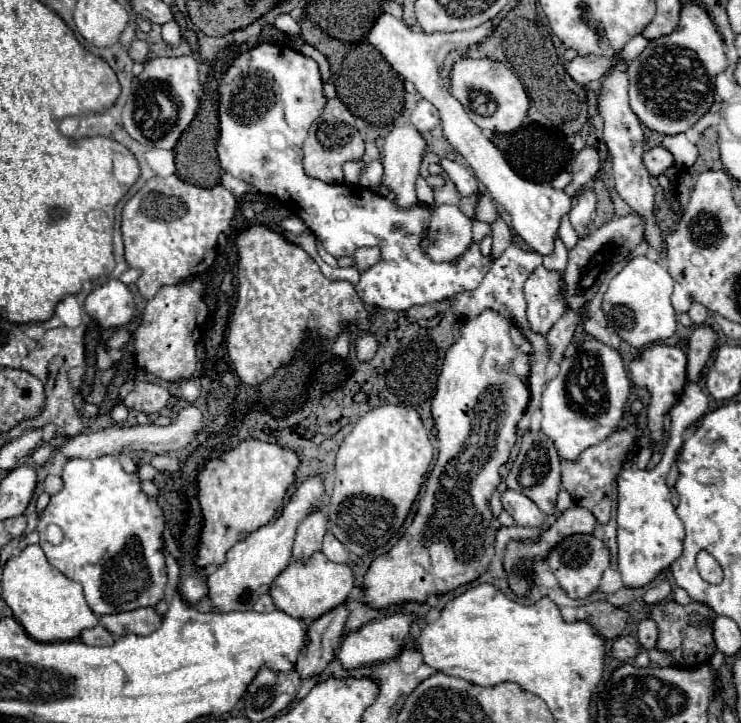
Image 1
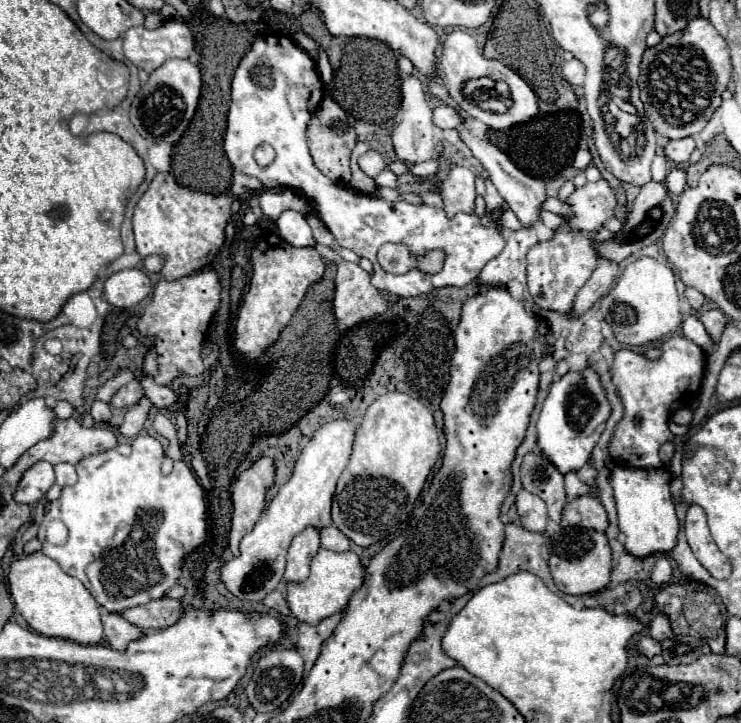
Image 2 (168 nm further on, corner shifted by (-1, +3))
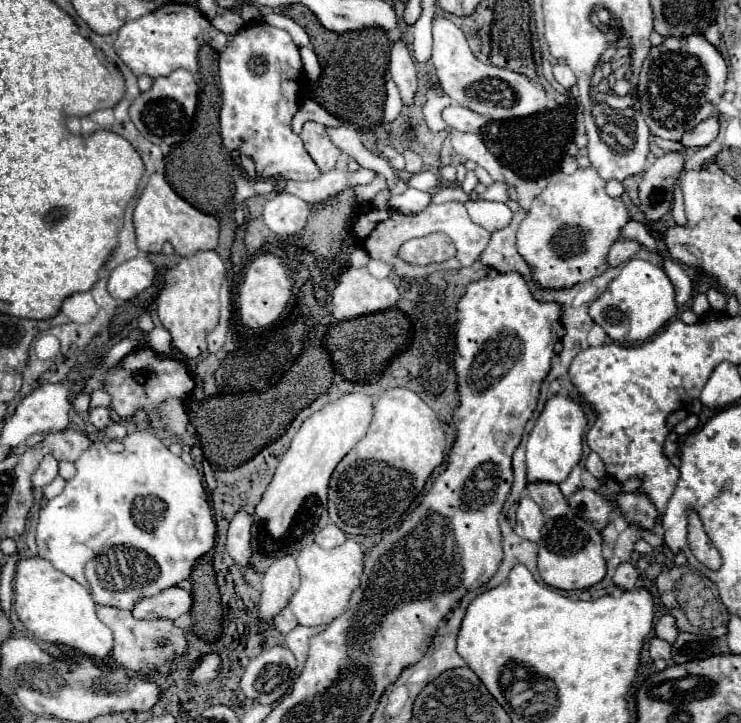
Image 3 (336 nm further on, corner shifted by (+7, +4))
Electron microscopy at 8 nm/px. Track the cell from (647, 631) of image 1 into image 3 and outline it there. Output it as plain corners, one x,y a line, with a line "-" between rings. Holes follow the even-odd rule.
664,614
664,616
656,622
654,632
656,632
658,638
662,638
662,640
666,640
666,642
672,644
672,642
676,640
676,636
678,636
678,628
676,628
674,618
672,618
670,614

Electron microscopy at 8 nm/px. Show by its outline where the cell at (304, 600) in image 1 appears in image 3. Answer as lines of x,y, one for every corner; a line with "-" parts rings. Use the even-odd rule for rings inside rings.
314,539
314,544
310,544
310,546
306,546
304,550
300,550
300,552
298,552
298,570
300,570
300,576
302,576
302,584
300,584
300,588
296,590
296,594
288,600
288,608
294,612
294,616
296,616
298,624
302,624
302,626
320,626
320,624
328,624
328,622
332,622
336,616
340,616
340,614
348,608
350,594
352,594
352,592
356,590
356,586
360,584
360,574
362,574
362,568
364,568
364,554
362,554
362,546
360,546
358,542
354,542
354,540
346,540
342,546
336,546
336,548
332,548
332,550
326,550
326,548
316,546
316,541

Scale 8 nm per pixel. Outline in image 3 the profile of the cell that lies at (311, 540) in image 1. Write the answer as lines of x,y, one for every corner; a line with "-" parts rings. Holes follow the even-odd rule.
286,554
278,558
262,578
260,596
260,618
262,628
272,626
272,618
286,608
288,598
298,590
300,574
296,566
296,554

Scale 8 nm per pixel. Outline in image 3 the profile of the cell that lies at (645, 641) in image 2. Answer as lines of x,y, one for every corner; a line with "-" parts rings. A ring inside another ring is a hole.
650,638
648,642
648,654
652,658
664,658
664,660
670,660
670,644
660,640
660,638

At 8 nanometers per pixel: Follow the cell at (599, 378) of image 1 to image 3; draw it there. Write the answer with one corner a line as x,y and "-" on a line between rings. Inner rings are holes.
556,394
548,398
526,442
528,482
544,480
544,482
560,484
582,458
582,434
586,424
588,424
588,418
578,400
564,394

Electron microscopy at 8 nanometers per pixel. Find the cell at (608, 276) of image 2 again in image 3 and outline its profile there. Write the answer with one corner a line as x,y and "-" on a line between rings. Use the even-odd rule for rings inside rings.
616,240
608,252
608,266
616,268
620,264
624,264
626,260
632,258
634,252
638,252
642,246
634,240

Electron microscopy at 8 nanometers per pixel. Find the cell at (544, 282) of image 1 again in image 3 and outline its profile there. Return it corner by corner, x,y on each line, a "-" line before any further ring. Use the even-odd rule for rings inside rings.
590,166
586,170
576,170
572,176
566,176
564,172
558,172
554,180
544,188
532,202
520,230
518,230
518,254
526,260
526,264
532,268
532,280
538,288
552,288
552,290
568,290
576,286
578,282
588,282
596,276
600,276
608,264
606,254
612,242
620,238
620,228
630,220
626,206
620,198
610,198
604,192
604,180
596,174
596,170

